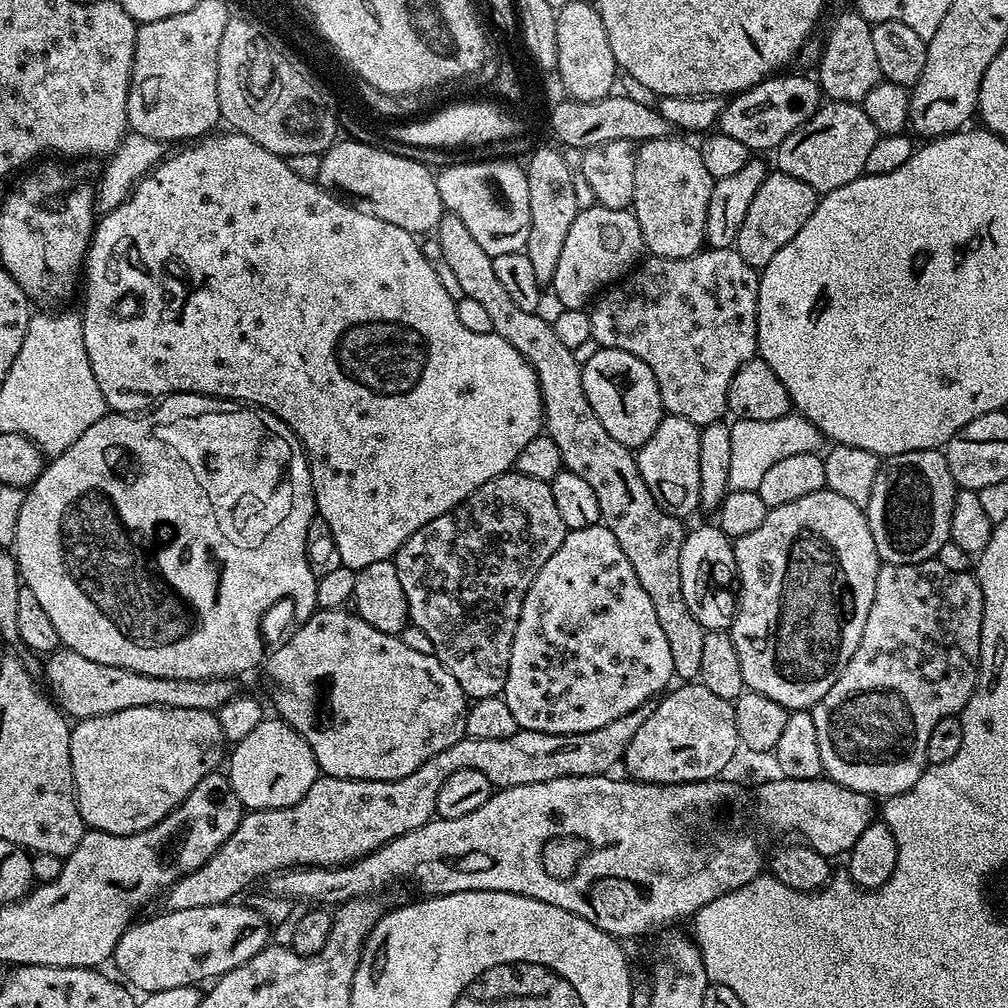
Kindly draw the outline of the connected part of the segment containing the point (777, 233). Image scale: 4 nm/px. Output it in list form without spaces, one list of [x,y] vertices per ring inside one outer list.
[[[779,170],[769,171],[767,178],[758,186],[758,194],[754,194],[754,202],[750,202],[750,210],[746,210],[746,219],[736,235],[736,253],[746,261],[750,267],[762,270],[806,226],[806,218],[814,214],[818,193],[806,186],[798,178]]]

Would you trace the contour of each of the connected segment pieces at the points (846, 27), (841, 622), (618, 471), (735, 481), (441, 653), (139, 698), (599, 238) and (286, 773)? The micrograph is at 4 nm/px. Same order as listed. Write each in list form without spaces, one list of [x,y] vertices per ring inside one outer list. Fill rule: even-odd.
[[[855,10],[840,12],[832,20],[832,29],[828,32],[828,41],[818,56],[818,83],[821,93],[828,100],[860,104],[870,90],[882,78],[878,70],[878,57],[874,51],[872,25]]]
[[[827,490],[806,494],[806,498],[798,498],[798,502],[786,502],[786,506],[768,509],[766,522],[762,522],[762,526],[758,526],[758,530],[753,530],[751,534],[746,534],[741,540],[735,541],[734,558],[738,577],[738,603],[730,631],[734,650],[738,650],[738,662],[742,662],[745,689],[749,692],[766,694],[766,698],[774,698],[774,702],[778,702],[783,708],[789,710],[815,708],[817,702],[826,694],[826,690],[830,690],[830,686],[834,686],[838,674],[842,674],[842,670],[846,666],[846,662],[850,662],[854,650],[858,650],[858,638],[862,638],[862,626],[866,626],[866,614],[870,614],[870,602],[874,602],[874,590],[882,561],[874,546],[874,534],[870,534],[865,509],[842,498],[842,494],[834,494]]]
[[[445,211],[444,217],[438,222],[438,226],[434,229],[434,237],[436,236],[436,244],[440,247],[440,256],[444,259],[444,264],[448,267],[450,275],[456,279],[456,284],[461,289],[459,290],[463,295],[474,298],[474,302],[480,303],[490,317],[492,323],[492,331],[496,335],[506,338],[506,342],[510,342],[510,346],[514,346],[514,350],[518,350],[518,354],[522,354],[522,358],[532,367],[534,374],[540,383],[540,396],[544,399],[544,423],[543,427],[546,429],[546,435],[554,438],[554,446],[558,446],[558,454],[562,454],[562,462],[564,468],[569,472],[578,474],[578,478],[583,478],[590,487],[593,488],[595,496],[598,498],[598,510],[600,511],[600,519],[605,528],[610,530],[610,534],[614,534],[614,538],[618,538],[618,546],[622,546],[622,554],[626,554],[626,558],[630,558],[630,566],[634,566],[634,574],[638,574],[638,582],[642,582],[642,590],[646,590],[646,594],[650,598],[651,604],[654,606],[654,614],[658,614],[658,623],[662,625],[662,634],[666,634],[666,642],[670,646],[670,658],[674,661],[674,676],[680,682],[692,682],[699,677],[702,670],[702,638],[706,629],[700,625],[698,618],[694,618],[694,614],[690,614],[690,606],[686,606],[686,598],[682,594],[682,574],[680,573],[680,559],[682,558],[682,546],[684,545],[684,538],[686,535],[685,521],[678,516],[672,516],[662,508],[660,504],[650,494],[650,490],[646,486],[646,482],[642,482],[642,474],[636,465],[636,458],[633,449],[622,446],[622,442],[617,442],[615,438],[610,438],[610,434],[606,434],[606,426],[602,426],[602,422],[598,422],[598,414],[594,414],[594,410],[590,410],[590,402],[586,402],[586,390],[582,390],[582,374],[580,373],[582,364],[578,359],[576,361],[577,353],[573,349],[568,348],[563,342],[554,335],[551,323],[547,319],[543,320],[540,317],[539,311],[527,312],[519,308],[510,298],[510,293],[502,287],[502,282],[494,274],[494,262],[492,256],[486,254],[486,250],[482,250],[482,246],[478,246],[478,242],[470,235],[470,229],[462,222],[462,218],[458,218],[458,214]]]
[[[789,414],[773,420],[736,420],[730,430],[729,489],[756,490],[762,483],[766,470],[770,470],[774,462],[782,462],[782,458],[791,458],[793,454],[819,453],[825,444],[824,433],[819,432],[805,416],[799,414]]]
[[[513,470],[503,472],[498,478],[490,478],[490,482],[478,486],[478,490],[474,490],[474,494],[470,494],[463,504],[454,506],[446,514],[434,518],[434,522],[426,522],[426,526],[422,526],[422,530],[410,534],[408,541],[396,551],[394,563],[398,570],[398,579],[402,581],[402,591],[406,593],[411,627],[413,629],[416,627],[432,643],[431,651],[442,662],[442,666],[446,666],[446,670],[450,670],[450,674],[454,674],[458,686],[462,686],[464,695],[469,701],[499,696],[503,693],[506,686],[506,674],[510,666],[510,650],[514,642],[518,618],[522,614],[522,602],[526,598],[538,570],[542,570],[542,566],[546,566],[546,562],[550,562],[550,554],[554,554],[554,550],[558,550],[558,546],[562,546],[564,536],[569,530],[558,514],[558,506],[554,503],[551,483],[547,480],[530,478],[526,474]]]
[[[63,646],[47,657],[44,676],[48,679],[47,691],[61,713],[76,716],[77,721],[89,720],[95,716],[109,716],[118,710],[135,708],[177,708],[178,710],[206,710],[211,712],[237,695],[233,681],[228,678],[219,680],[187,680],[186,678],[154,678],[122,666],[106,666],[90,658],[82,658],[74,650]]]
[[[599,206],[580,210],[574,218],[574,226],[570,226],[570,234],[566,234],[562,255],[558,257],[558,270],[554,270],[550,285],[560,299],[559,307],[584,308],[597,294],[629,275],[641,263],[645,252],[635,212]]]
[[[279,718],[258,722],[254,731],[238,741],[231,752],[227,757],[226,775],[234,794],[238,794],[241,804],[248,810],[294,806],[321,775],[314,750],[310,750],[306,738]]]

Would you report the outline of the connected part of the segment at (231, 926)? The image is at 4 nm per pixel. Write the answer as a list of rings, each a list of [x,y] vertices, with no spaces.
[[[240,903],[198,906],[194,910],[164,910],[161,916],[133,922],[116,944],[114,965],[121,972],[119,975],[133,989],[141,988],[141,993],[147,994],[158,990],[174,990],[174,986],[200,986],[203,985],[203,980],[211,981],[213,978],[225,976],[244,962],[250,962],[254,954],[269,947],[270,924],[264,921],[262,913]]]

